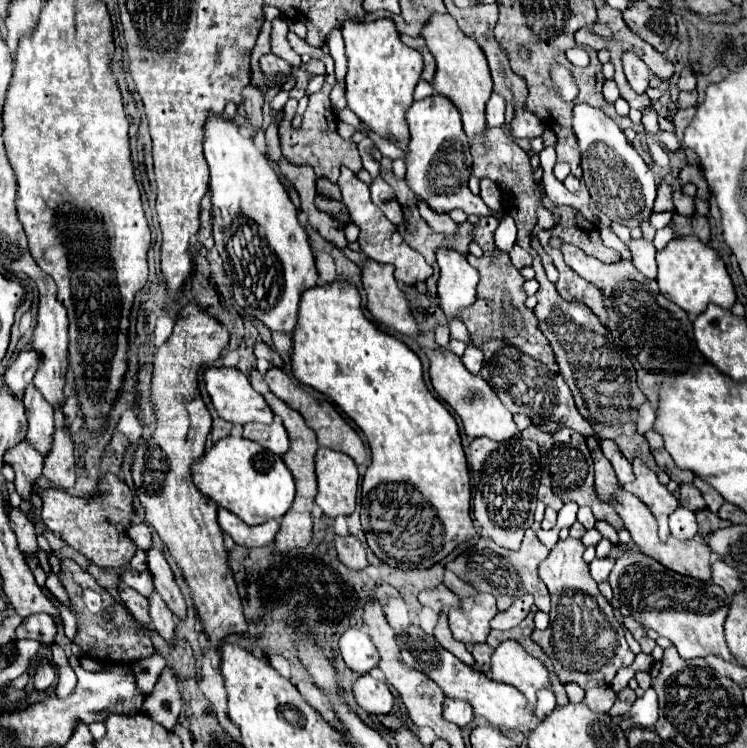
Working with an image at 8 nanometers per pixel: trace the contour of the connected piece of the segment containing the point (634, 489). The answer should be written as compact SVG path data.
M636 458L632 466L634 466L636 480L632 484L624 484L624 490L638 496L650 508L650 512L658 520L660 538L666 540L670 536L668 516L678 508L678 500L666 490L666 486L658 482L658 476L642 460Z

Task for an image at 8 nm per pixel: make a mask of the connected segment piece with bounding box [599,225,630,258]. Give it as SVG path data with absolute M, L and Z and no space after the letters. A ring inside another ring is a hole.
M604 225L599 228L599 233L603 244L609 248L620 252L622 258L630 258L628 247L617 237L617 235Z

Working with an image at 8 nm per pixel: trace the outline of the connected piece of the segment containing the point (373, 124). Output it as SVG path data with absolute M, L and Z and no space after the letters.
M380 18L374 22L354 22L346 20L342 24L342 34L346 42L346 98L348 108L376 134L382 138L394 136L400 146L408 144L408 122L406 112L412 106L414 88L422 72L420 52L408 48L390 18Z

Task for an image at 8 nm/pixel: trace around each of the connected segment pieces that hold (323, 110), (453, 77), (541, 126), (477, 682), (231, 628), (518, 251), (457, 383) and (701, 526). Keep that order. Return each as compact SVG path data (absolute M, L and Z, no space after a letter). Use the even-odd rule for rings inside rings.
M291 31L288 32L288 41L291 48L298 55L302 55L305 52L310 56L312 54L312 58L318 58L318 60L324 62L324 66L326 66L326 80L324 80L324 86L316 94L310 96L302 128L300 130L280 130L282 154L286 156L288 162L292 164L308 164L308 166L314 168L314 172L316 172L318 178L326 178L332 183L336 183L336 178L340 176L340 168L342 166L349 168L354 174L357 174L362 169L362 162L357 144L340 138L338 132L336 132L338 118L336 118L336 114L332 110L332 104L330 104L330 98L328 98L332 86L336 84L336 78L334 78L334 60L332 60L330 54L324 54L321 48L306 44L302 38ZM298 40L300 40L300 44L298 44Z
M436 12L436 16L432 16L430 24L426 24L420 34L426 40L428 50L432 52L436 60L436 76L432 80L434 90L446 96L448 100L452 100L452 104L458 108L462 116L464 132L468 136L486 132L486 110L484 108L492 94L492 76L490 76L490 68L488 68L482 48L458 28L456 20L452 20L450 14Z
M526 104L514 108L514 118L510 120L510 128L508 128L508 134L512 138L538 138L542 132L546 130L546 124L534 114L534 112L528 112Z
M410 626L404 634L396 636L398 644L400 644L400 654L402 660L424 672L430 680L434 680L440 690L444 692L444 696L452 698L452 700L466 700L472 708L474 708L474 716L482 716L488 718L490 724L508 724L508 728L534 728L536 724L536 716L532 712L532 708L528 706L528 702L524 700L524 696L520 694L520 690L508 686L508 684L500 684L494 680L488 680L486 674L462 664L454 654L450 654L446 648L442 648L432 634L426 634L420 626Z
M190 300L184 306L170 338L156 350L154 356L152 400L158 424L152 438L138 446L136 462L132 466L136 494L146 510L148 522L154 526L180 566L190 588L196 614L204 626L204 634L214 650L228 634L244 634L248 630L234 574L228 566L224 534L216 522L218 504L196 490L190 474L192 462L204 452L206 436L212 426L212 416L200 398L196 376L200 368L210 366L222 354L228 340L228 330L202 310L198 302Z
M518 244L512 246L510 258L512 258L512 264L514 264L518 270L524 268L524 266L528 266L528 264L532 264L532 256L530 256L526 250L522 250Z
M424 348L424 354L428 356L430 360L430 382L436 390L436 394L452 406L452 410L462 418L462 424L464 424L464 432L470 436L470 438L480 438L480 436L486 436L490 440L496 440L496 442L502 442L502 440L508 440L512 438L514 434L518 434L518 428L512 420L512 412L506 410L506 406L498 400L496 392L488 386L488 382L476 374L470 374L460 356L456 356L454 352L446 350L446 348Z
M704 510L704 512L696 512L696 518L698 518L698 536L704 540L708 534L712 534L714 530L720 530L720 528L726 528L728 526L728 520L722 520L720 516L712 514L710 510Z

